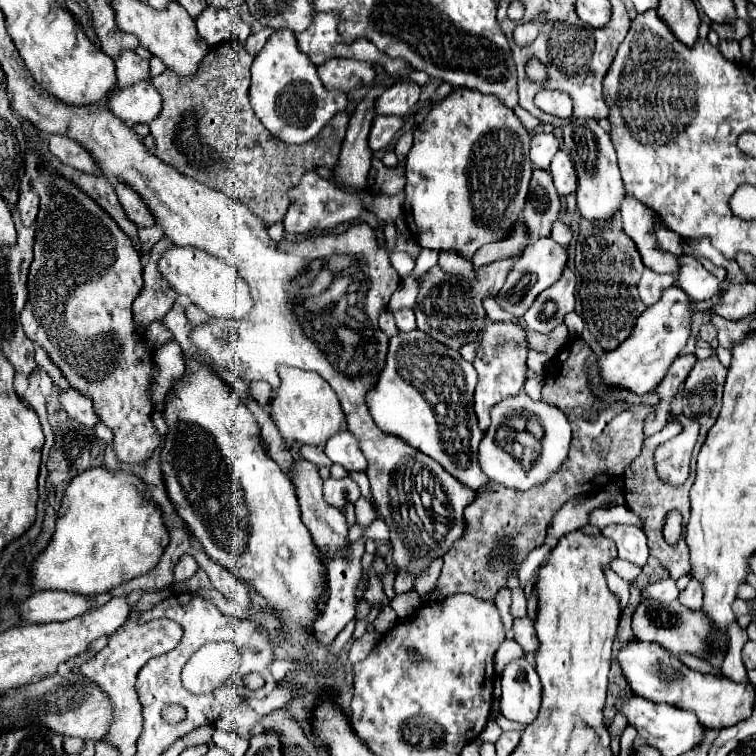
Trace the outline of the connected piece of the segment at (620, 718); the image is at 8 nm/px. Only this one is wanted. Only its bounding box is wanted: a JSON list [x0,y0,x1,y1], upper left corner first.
[607,714,627,737]

